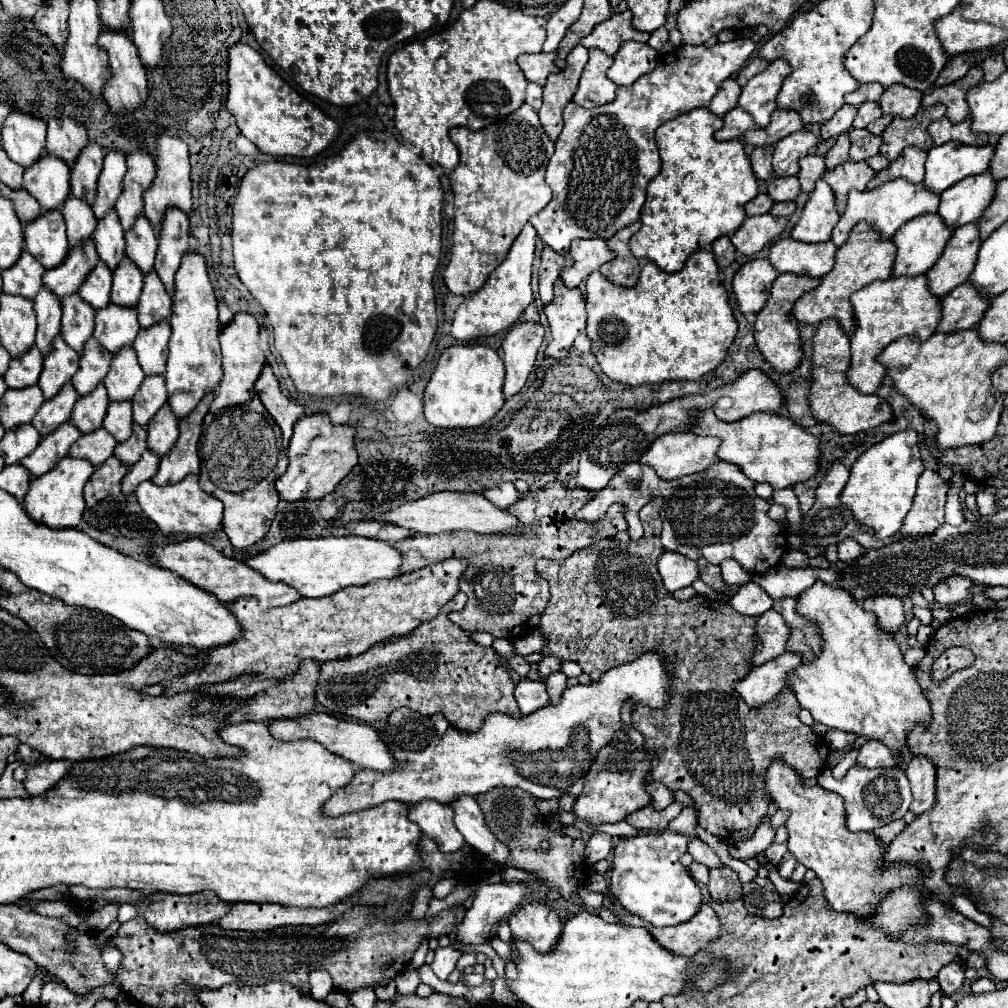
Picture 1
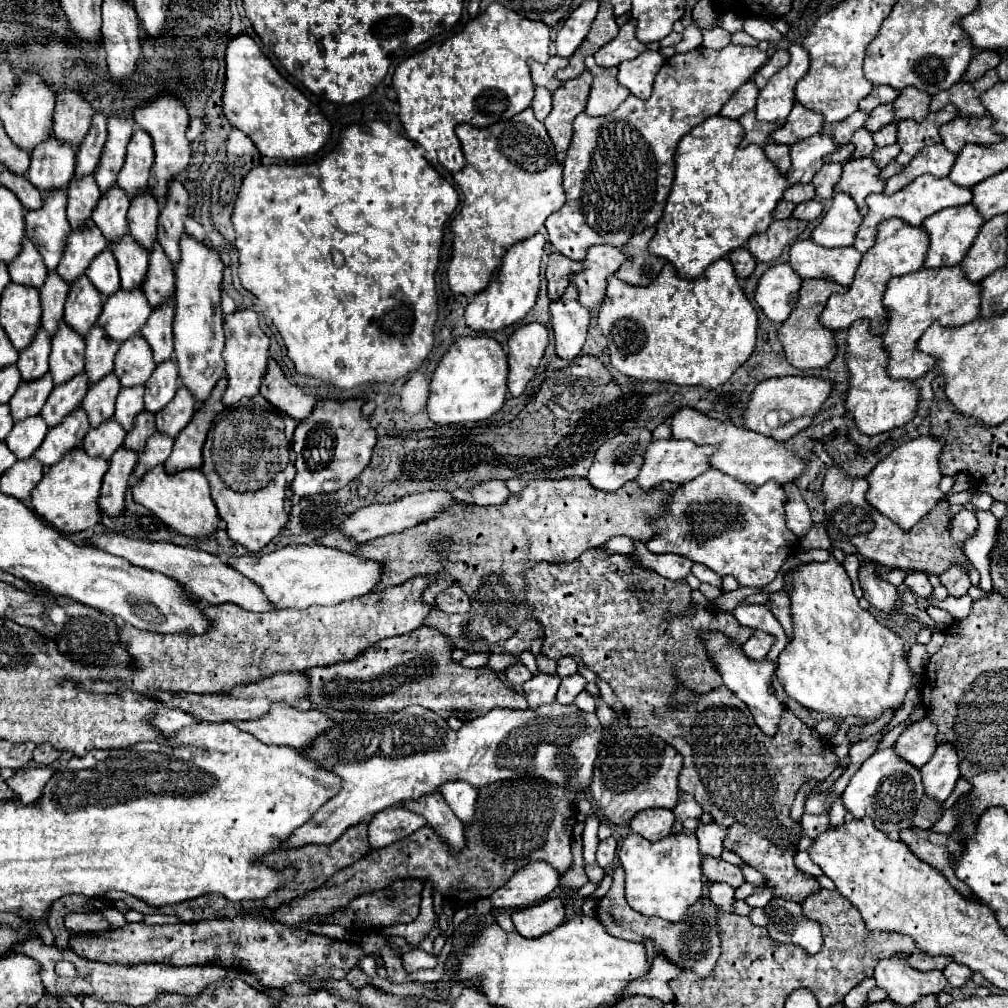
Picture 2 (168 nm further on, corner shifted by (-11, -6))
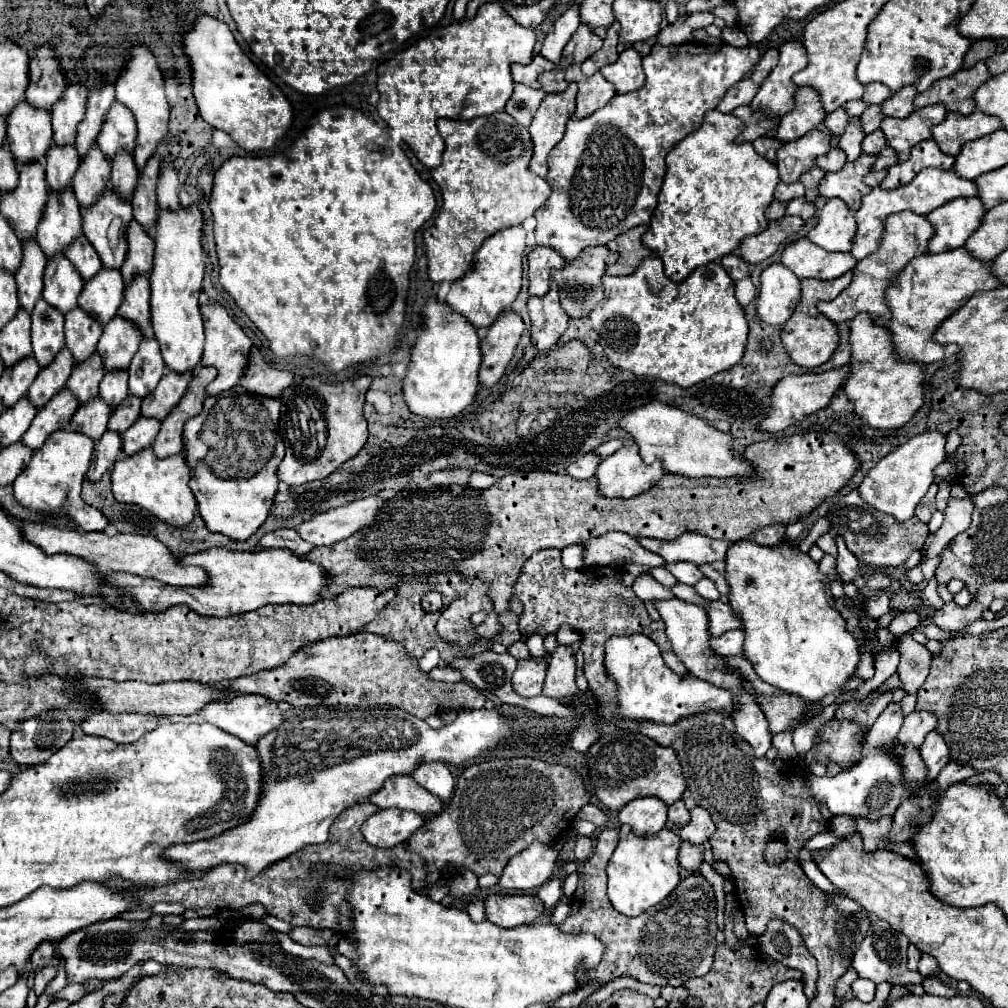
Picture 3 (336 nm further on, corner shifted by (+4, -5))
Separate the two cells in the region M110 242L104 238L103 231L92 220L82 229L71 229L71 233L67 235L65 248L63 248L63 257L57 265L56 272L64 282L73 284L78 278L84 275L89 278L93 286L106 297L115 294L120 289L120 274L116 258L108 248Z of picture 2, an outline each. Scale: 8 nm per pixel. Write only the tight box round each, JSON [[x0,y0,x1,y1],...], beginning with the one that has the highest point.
[[56,220,110,284],[84,248,121,297]]

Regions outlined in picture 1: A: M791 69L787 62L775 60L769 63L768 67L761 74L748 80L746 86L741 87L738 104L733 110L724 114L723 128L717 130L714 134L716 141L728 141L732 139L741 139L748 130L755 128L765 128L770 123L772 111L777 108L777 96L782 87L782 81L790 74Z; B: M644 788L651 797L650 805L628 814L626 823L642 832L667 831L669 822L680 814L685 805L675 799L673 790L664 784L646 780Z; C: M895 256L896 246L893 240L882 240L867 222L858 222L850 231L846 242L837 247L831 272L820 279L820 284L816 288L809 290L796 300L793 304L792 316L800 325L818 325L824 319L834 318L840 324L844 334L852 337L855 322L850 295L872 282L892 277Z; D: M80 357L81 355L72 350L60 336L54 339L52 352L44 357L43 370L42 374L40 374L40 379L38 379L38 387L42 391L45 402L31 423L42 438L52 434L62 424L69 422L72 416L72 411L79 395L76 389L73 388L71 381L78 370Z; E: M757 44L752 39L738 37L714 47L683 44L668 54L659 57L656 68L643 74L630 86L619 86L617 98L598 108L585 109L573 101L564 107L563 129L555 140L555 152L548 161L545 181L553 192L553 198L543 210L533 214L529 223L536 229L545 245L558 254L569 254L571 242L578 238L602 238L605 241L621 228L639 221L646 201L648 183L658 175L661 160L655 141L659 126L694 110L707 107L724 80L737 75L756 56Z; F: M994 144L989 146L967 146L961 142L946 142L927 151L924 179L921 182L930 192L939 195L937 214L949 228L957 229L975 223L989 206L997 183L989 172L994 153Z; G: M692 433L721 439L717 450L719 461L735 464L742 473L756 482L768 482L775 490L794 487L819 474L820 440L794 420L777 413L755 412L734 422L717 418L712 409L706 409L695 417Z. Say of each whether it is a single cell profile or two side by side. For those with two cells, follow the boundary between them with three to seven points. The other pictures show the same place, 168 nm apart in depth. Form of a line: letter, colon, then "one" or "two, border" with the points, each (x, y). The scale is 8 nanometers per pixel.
A: two, border (737, 105), (751, 116), (756, 127)
B: two, border (674, 798), (662, 809), (655, 809), (649, 805)
C: one
D: two, border (70, 383), (66, 383), (53, 397), (45, 400)
E: one
F: two, border (988, 171), (968, 175), (945, 189), (939, 195)
G: one

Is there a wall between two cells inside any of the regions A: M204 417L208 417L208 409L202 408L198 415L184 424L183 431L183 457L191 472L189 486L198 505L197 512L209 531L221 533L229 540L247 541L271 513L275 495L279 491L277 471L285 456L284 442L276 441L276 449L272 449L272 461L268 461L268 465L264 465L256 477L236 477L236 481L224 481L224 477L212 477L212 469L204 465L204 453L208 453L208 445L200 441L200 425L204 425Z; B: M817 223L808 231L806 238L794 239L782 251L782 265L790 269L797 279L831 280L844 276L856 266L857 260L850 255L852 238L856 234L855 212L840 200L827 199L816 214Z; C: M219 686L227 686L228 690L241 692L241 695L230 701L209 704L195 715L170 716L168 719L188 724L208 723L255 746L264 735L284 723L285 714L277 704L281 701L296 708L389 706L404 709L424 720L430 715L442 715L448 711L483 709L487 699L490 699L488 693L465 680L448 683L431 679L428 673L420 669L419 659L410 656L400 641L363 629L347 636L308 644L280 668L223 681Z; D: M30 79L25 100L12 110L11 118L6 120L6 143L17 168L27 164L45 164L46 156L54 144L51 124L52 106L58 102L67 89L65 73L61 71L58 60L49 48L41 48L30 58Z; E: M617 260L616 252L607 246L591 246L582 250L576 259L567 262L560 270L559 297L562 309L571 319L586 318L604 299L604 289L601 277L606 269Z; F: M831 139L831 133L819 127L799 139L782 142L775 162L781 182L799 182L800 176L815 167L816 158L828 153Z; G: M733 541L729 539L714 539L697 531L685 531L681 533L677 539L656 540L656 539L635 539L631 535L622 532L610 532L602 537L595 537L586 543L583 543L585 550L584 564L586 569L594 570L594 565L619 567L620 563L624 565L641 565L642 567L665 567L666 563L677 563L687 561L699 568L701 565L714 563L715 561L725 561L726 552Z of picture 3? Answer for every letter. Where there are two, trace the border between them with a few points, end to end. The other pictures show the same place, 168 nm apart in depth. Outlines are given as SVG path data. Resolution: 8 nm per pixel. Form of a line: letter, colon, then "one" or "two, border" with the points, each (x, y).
A: one
B: two, border (806, 238), (827, 250), (848, 252)
C: two, border (241, 694), (261, 694), (276, 703)
D: two, border (24, 100), (33, 107), (50, 113)
E: one
F: one
G: two, border (638, 540), (637, 542), (641, 546), (657, 553), (666, 562)

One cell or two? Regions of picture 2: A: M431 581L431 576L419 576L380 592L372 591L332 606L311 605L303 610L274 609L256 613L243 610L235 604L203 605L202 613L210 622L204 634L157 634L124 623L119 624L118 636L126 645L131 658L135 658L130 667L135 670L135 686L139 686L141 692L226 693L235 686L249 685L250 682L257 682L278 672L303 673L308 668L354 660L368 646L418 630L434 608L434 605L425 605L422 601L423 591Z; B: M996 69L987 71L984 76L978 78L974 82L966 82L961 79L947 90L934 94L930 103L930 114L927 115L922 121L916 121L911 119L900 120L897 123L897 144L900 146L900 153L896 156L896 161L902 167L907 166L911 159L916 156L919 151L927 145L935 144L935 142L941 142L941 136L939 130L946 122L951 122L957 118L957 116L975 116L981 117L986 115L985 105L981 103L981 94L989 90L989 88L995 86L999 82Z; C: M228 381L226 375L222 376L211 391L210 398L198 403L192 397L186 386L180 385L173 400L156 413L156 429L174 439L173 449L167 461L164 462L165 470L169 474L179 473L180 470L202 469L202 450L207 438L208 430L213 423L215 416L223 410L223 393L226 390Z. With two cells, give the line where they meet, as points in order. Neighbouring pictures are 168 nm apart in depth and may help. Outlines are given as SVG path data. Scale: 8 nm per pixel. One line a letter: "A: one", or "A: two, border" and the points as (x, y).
A: one
B: two, border (930, 112), (936, 111), (947, 103), (951, 103), (960, 114)
C: two, border (198, 403), (189, 421), (174, 436), (174, 439)

